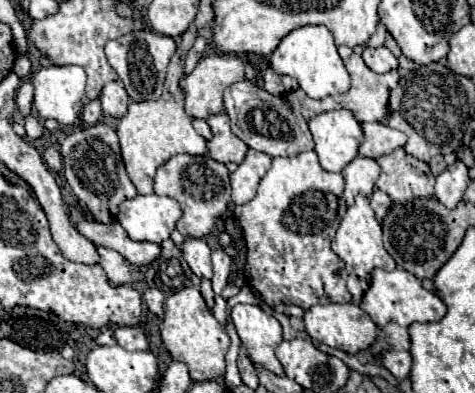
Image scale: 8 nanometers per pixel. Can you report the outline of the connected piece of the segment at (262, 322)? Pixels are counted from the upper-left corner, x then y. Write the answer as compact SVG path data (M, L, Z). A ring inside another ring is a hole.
M237 304L231 310L231 318L249 358L269 372L283 376L283 366L275 356L275 348L283 340L281 324L277 318L253 304Z

